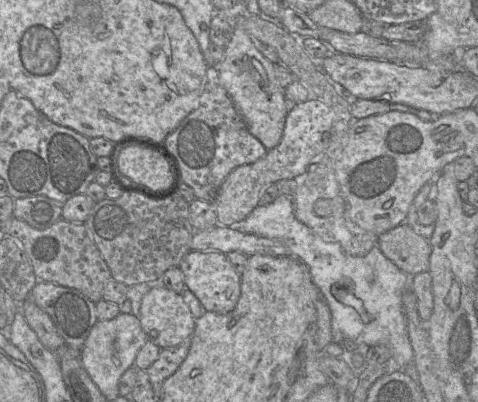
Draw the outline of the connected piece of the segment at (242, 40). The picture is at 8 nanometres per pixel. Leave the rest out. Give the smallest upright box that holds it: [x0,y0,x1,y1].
[217,27,289,150]

